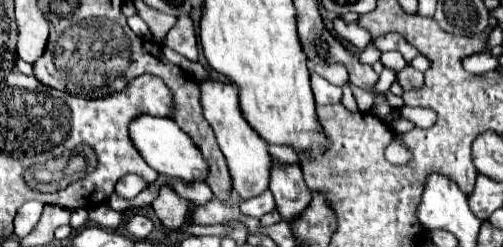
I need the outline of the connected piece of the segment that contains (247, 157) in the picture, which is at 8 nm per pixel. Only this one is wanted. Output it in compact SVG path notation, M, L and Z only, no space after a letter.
M204 81L204 83L200 83L200 89L202 89L200 101L202 101L204 117L210 123L210 127L214 129L216 141L218 141L218 145L220 145L220 149L228 161L234 191L240 195L240 201L262 195L270 183L272 161L268 155L266 141L262 141L258 137L258 133L242 117L242 111L238 105L238 89L224 85L220 81Z

